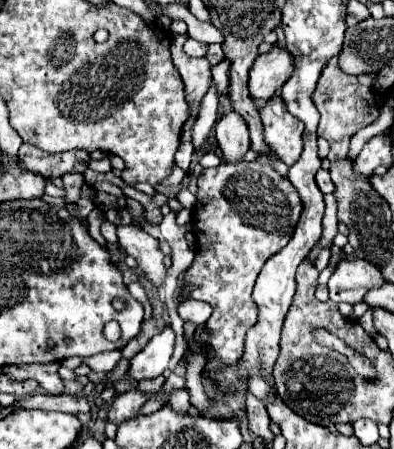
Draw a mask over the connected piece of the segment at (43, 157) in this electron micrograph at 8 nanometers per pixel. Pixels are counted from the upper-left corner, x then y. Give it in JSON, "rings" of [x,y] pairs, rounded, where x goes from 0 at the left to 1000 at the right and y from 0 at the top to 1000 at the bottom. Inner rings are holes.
{"rings":[[[61,318],[46,341],[46,359],[56,372],[76,385],[107,390],[117,399],[142,399],[168,385],[188,385],[193,367],[223,372],[228,363],[228,341],[213,332],[188,332],[188,336],[162,336],[162,341],[107,341],[96,327]]]}

